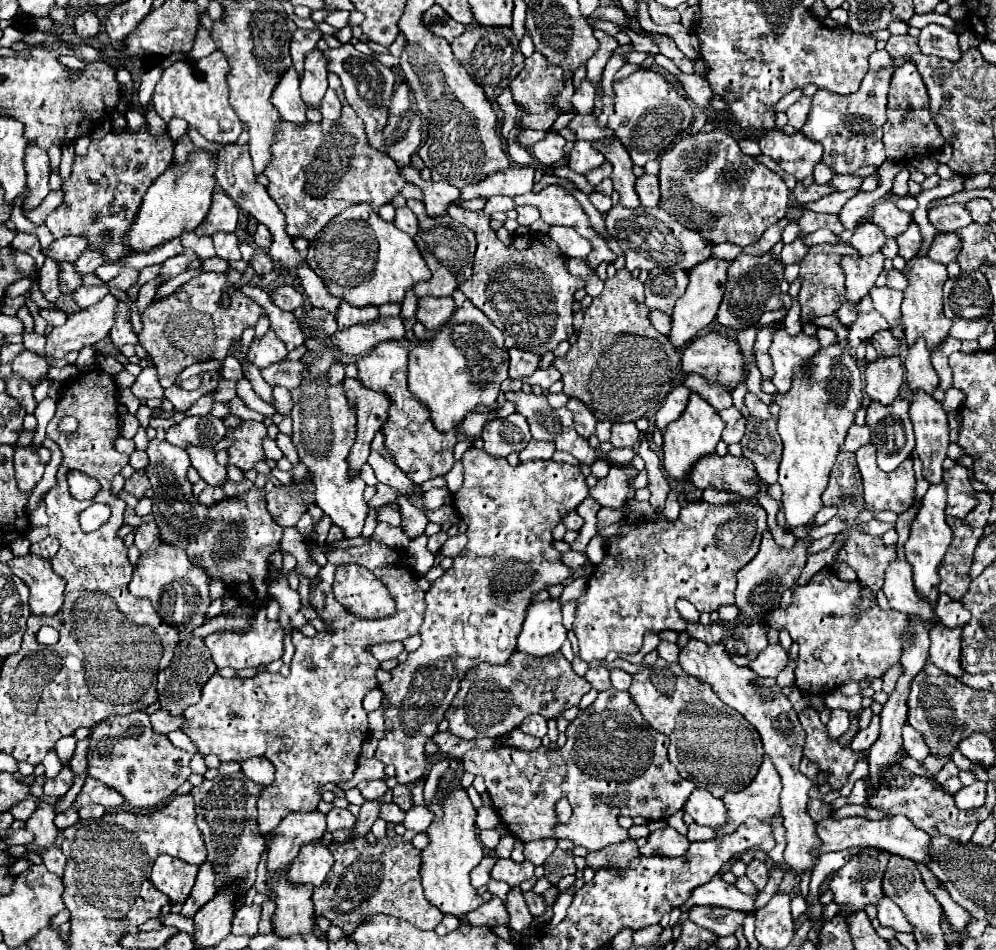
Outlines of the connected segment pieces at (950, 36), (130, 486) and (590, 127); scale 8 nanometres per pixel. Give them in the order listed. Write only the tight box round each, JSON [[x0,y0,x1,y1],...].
[[918,24,960,62],[124,470,150,498],[570,114,614,140]]

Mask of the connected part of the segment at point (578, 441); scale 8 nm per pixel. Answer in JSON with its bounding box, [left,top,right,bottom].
[506,392,596,464]

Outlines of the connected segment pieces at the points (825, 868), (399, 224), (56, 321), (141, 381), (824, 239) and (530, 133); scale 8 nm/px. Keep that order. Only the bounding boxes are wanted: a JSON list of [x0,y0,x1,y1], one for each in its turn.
[[794,848,860,933],[394,206,418,238],[39,309,68,327],[130,366,164,400],[803,229,840,247],[518,130,546,148]]

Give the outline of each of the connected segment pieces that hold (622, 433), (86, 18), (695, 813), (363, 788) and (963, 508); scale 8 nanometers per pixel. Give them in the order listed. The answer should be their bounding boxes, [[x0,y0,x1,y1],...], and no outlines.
[[610,424,640,448],[76,12,100,38],[684,788,726,828],[356,780,386,800],[944,466,976,518]]

